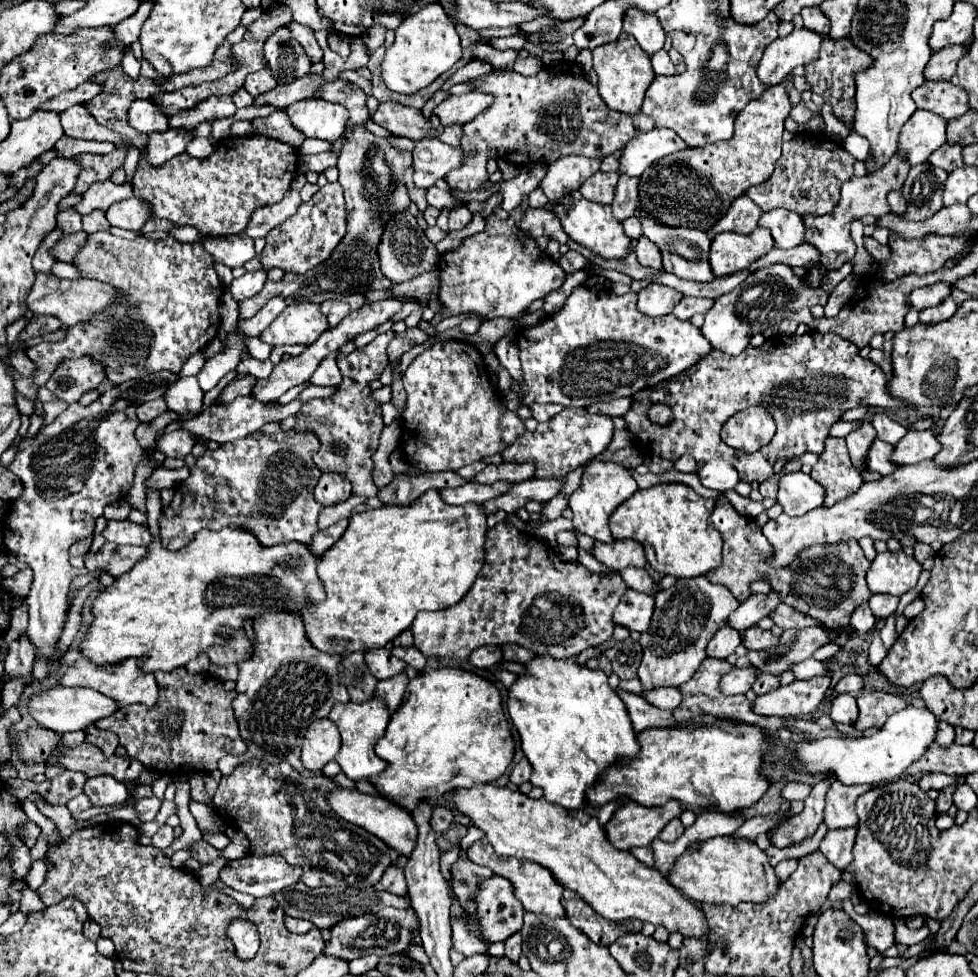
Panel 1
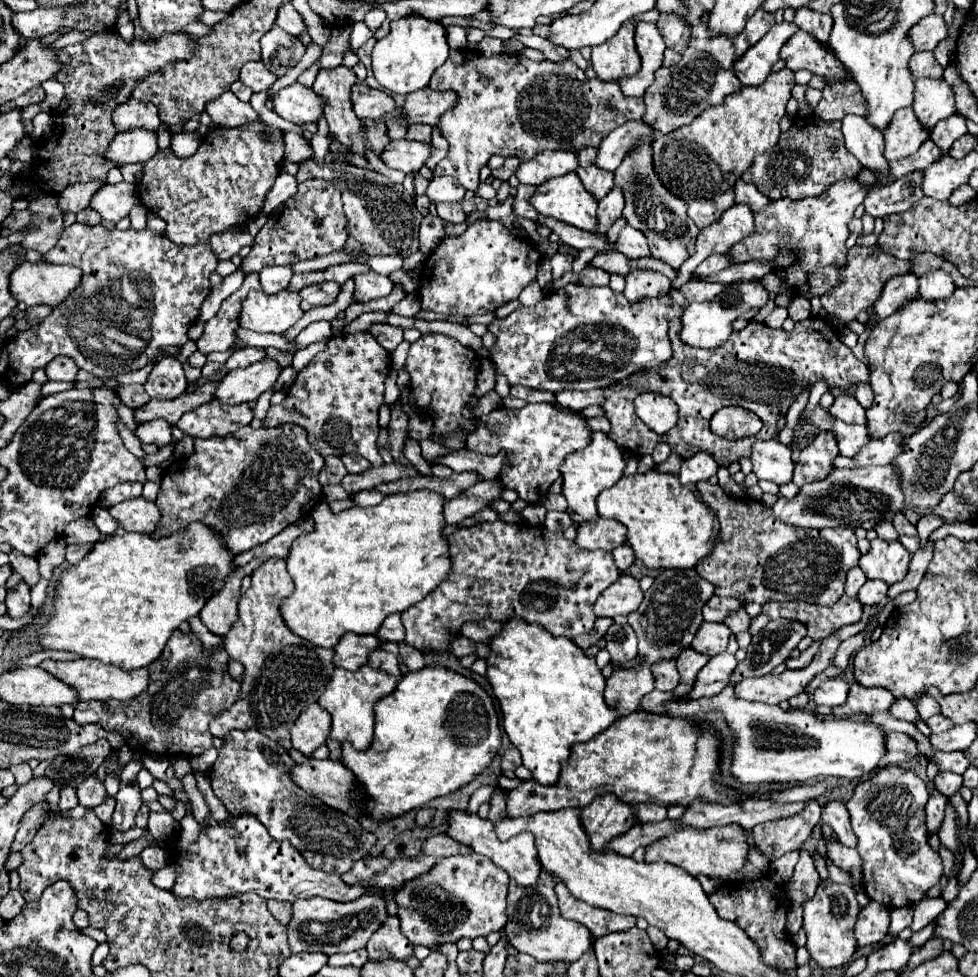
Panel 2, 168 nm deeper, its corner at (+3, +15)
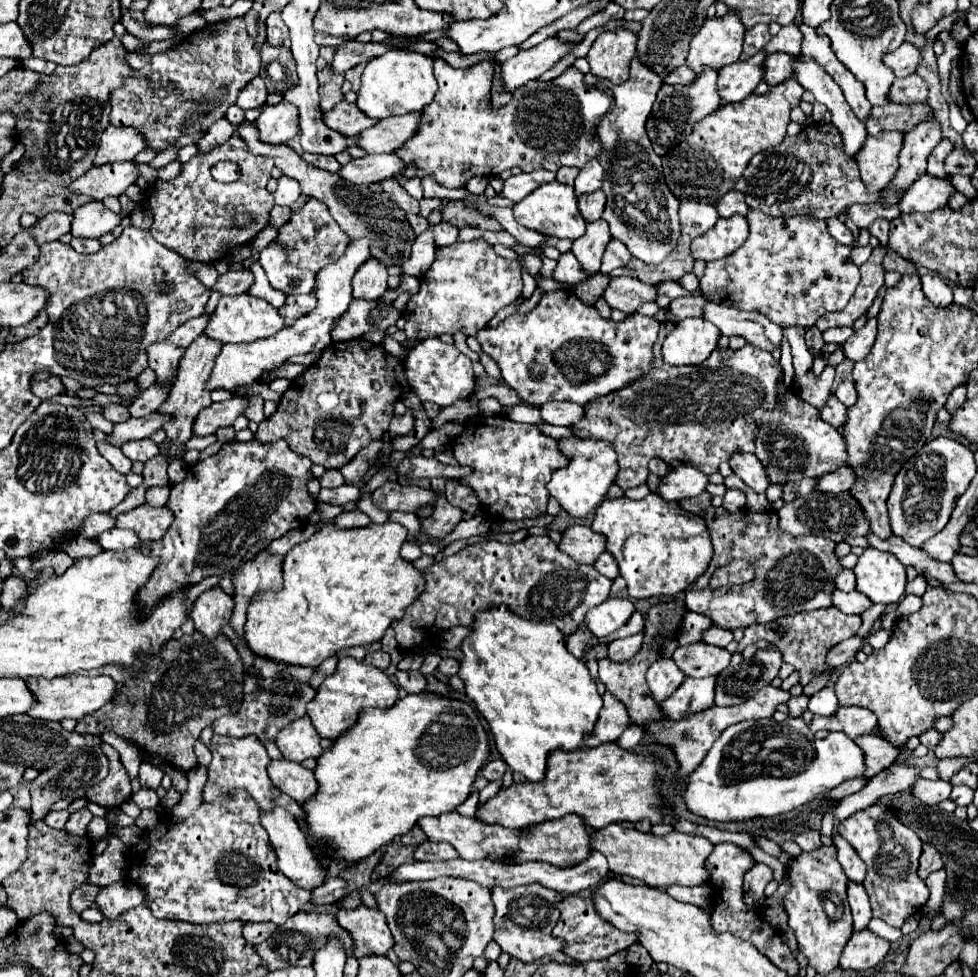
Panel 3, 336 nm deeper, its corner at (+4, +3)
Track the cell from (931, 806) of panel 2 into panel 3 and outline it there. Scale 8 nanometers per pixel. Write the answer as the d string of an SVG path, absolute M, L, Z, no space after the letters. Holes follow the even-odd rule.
M924 844L924 850L922 850L922 856L920 856L920 866L918 866L918 876L922 880L928 878L930 872L934 870L940 870L944 864L942 864L942 858L940 854L936 852L936 848L932 848L930 844Z

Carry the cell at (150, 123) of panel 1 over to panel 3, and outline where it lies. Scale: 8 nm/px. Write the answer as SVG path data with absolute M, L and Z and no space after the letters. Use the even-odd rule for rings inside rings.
M108 126L102 134L94 166L134 160L134 156L144 150L144 146L144 136L140 136L140 132L136 132L134 128Z

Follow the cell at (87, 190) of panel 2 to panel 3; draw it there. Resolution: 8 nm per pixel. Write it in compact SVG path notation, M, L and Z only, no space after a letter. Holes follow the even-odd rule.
M50 212L48 216L40 218L32 228L28 228L28 232L32 234L34 242L38 246L42 246L44 242L58 240L62 234L68 234L70 232L70 224L72 224L72 214Z

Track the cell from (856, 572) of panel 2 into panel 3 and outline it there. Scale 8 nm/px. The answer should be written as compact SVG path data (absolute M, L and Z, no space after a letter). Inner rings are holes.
M852 570L840 572L840 576L836 576L836 588L844 590L844 592L856 590L856 576L854 576L854 572Z

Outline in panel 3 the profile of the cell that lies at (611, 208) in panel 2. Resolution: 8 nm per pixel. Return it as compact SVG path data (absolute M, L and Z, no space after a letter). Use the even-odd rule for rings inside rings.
M596 220L592 224L586 226L586 234L580 236L574 246L572 246L572 254L576 256L576 260L580 262L580 266L584 268L586 276L594 276L600 270L600 260L602 260L602 252L606 248L606 244L612 240L608 224L604 224L604 220Z

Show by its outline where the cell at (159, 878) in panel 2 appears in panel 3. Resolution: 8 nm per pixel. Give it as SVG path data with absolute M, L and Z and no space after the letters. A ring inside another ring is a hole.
M122 880L122 882L116 882L116 884L102 888L98 892L94 904L104 914L106 920L114 920L122 912L144 904L144 890L132 882Z

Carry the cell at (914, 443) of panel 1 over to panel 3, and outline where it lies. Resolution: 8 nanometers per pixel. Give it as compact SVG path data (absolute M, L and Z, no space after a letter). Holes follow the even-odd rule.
M836 468L834 472L830 474L824 474L818 484L816 484L816 490L820 492L846 492L852 488L854 484L854 472L852 468Z

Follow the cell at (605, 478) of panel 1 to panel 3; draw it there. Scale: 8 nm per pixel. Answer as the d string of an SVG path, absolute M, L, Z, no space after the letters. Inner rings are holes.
M576 436L560 438L558 448L570 462L568 462L568 466L564 466L552 474L552 480L548 482L548 492L550 492L550 496L554 496L560 502L560 506L570 516L582 518L598 508L598 504L604 500L608 488L614 484L616 474L618 474L616 452L614 452L612 444L608 444L606 440L576 438Z

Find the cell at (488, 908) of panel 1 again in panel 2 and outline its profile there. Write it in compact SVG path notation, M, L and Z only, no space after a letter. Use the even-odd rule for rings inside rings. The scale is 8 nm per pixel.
M471 852L465 856L443 858L425 876L409 880L399 888L395 902L399 906L401 932L411 944L429 948L441 942L457 942L459 938L477 938L499 932L507 924L507 890L509 876L491 860L485 860L485 856Z

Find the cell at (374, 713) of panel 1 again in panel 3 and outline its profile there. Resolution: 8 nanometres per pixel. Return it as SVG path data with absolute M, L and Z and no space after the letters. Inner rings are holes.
M342 656L338 660L336 672L318 686L316 698L308 702L308 716L312 718L312 724L322 738L334 740L354 724L358 710L368 706L390 708L396 700L398 700L398 688L382 670L364 662L358 662L350 656Z

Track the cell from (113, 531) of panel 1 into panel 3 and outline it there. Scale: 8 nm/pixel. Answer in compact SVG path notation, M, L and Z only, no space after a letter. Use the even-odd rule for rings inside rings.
M140 506L132 512L124 512L116 518L118 528L130 528L138 534L142 542L146 540L160 540L164 532L170 528L174 516L172 510L164 508L152 508L152 506Z

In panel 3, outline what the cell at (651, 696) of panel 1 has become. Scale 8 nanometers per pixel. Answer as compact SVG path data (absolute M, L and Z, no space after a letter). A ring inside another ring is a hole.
M656 660L648 672L646 672L646 680L650 690L654 692L656 702L664 702L684 680L684 672L680 672L680 668L674 664L674 660Z

